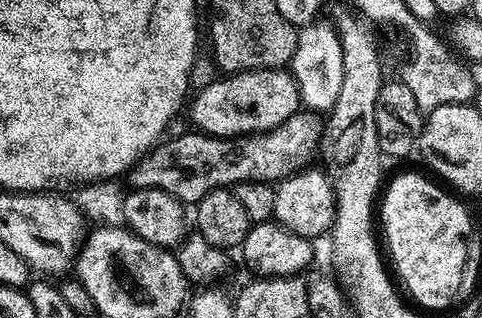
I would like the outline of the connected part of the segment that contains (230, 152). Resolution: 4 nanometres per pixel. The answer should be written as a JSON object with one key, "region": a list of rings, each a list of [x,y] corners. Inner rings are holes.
{"region":[[[301,110],[269,132],[229,138],[205,136],[199,130],[191,130],[185,136],[165,139],[145,152],[127,173],[126,180],[132,183],[133,189],[161,188],[185,206],[199,204],[200,199],[210,194],[213,188],[231,189],[247,180],[279,182],[295,172],[305,171],[315,156],[317,159],[325,139],[325,123],[325,117],[319,111]]]}

